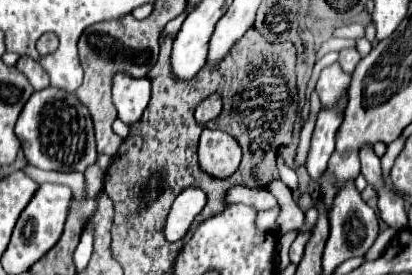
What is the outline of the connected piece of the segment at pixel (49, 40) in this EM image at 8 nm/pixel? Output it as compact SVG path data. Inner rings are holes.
M53 33L42 35L37 43L36 49L40 55L47 55L53 53L58 48L58 38L53 36Z

